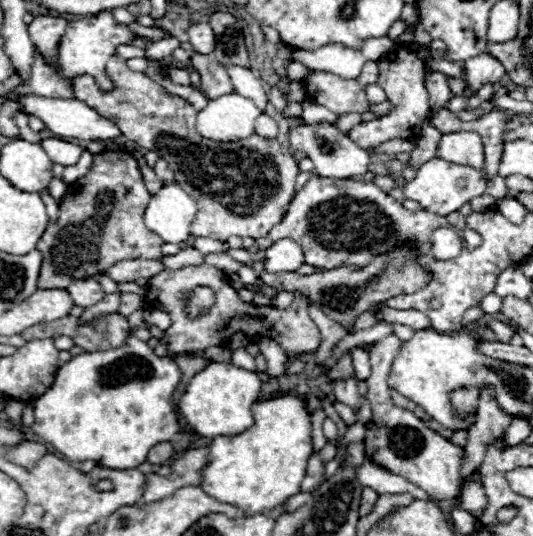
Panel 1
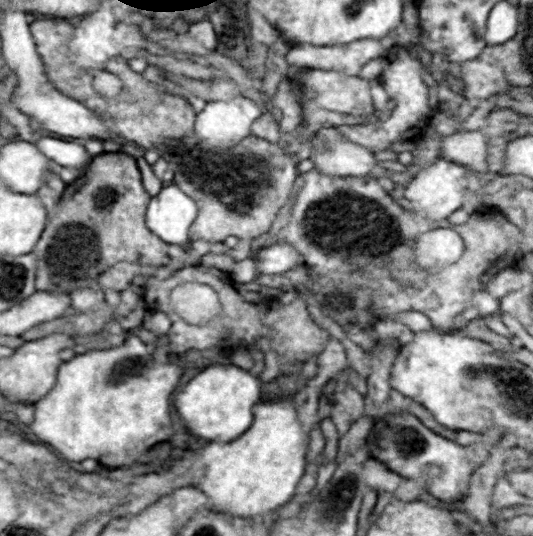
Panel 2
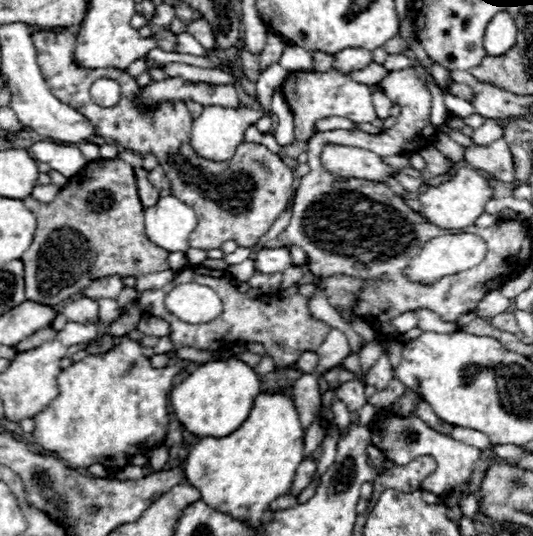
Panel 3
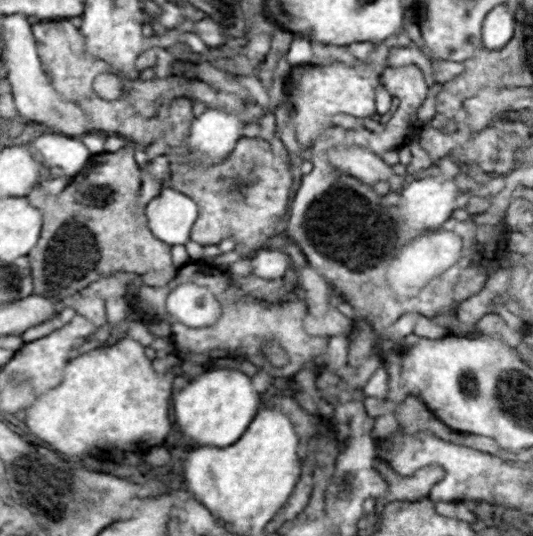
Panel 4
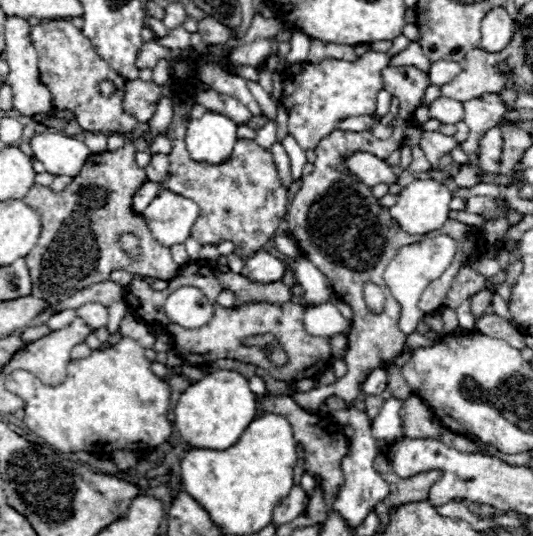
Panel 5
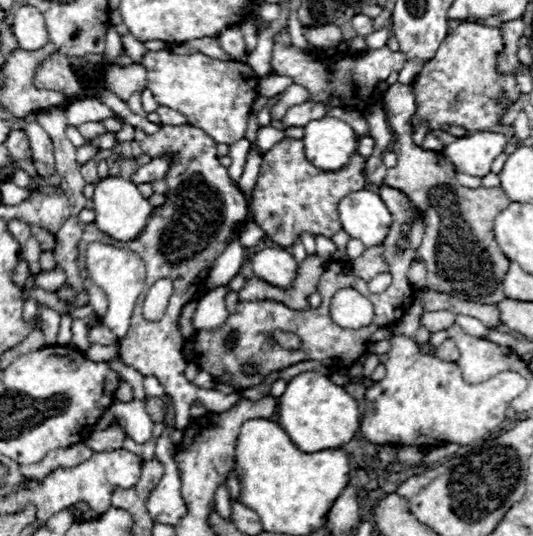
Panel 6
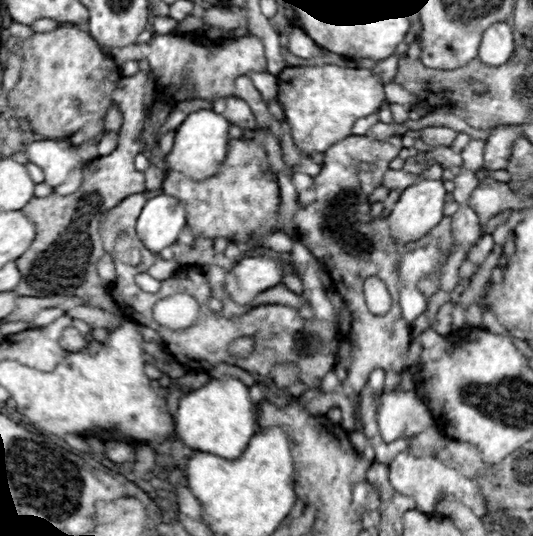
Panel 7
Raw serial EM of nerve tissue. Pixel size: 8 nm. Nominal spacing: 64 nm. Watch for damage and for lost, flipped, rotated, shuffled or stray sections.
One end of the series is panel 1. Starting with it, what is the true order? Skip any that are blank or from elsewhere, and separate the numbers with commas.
1, 2, 3, 4, 5, 6, 7

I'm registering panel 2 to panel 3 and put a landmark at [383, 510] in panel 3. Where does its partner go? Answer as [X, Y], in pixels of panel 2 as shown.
[387, 522]

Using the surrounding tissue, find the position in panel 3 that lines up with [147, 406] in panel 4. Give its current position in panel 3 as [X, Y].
[146, 407]

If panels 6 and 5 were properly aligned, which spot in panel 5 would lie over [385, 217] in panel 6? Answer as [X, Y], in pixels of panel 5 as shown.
[147, 220]

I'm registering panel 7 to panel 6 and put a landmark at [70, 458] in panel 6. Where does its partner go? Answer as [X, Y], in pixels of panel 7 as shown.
[454, 452]

